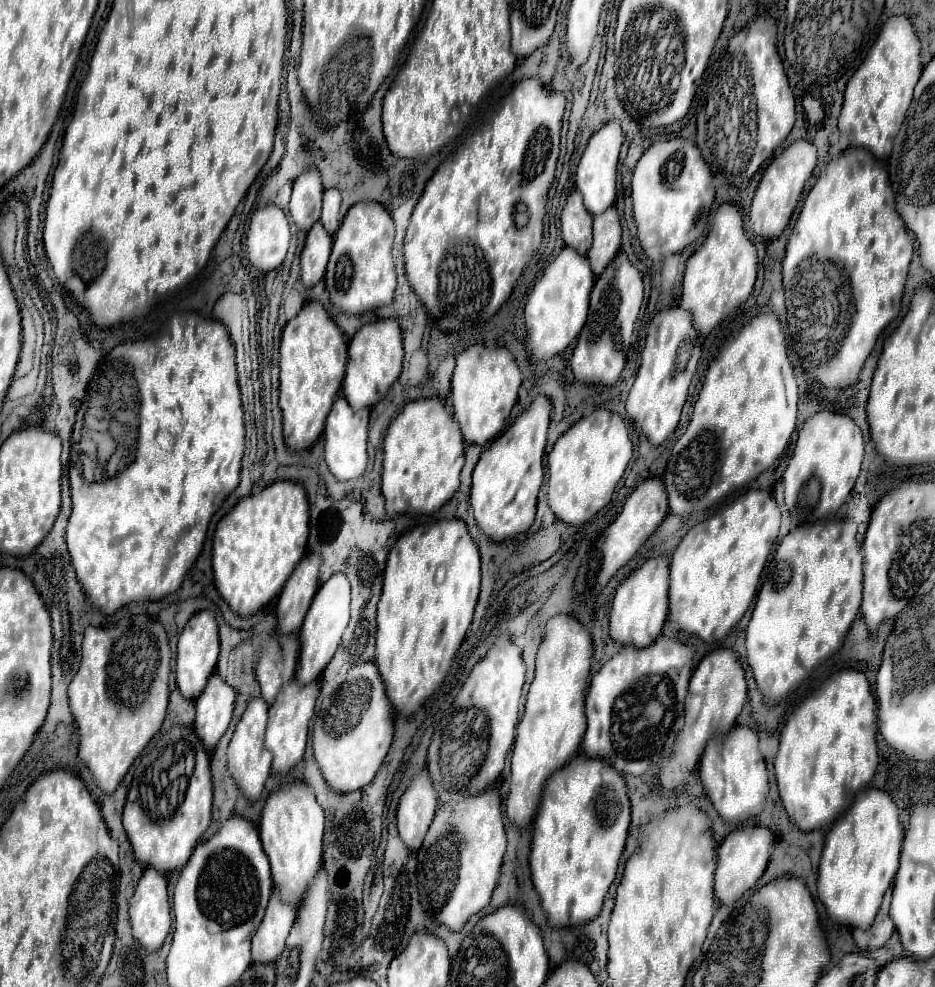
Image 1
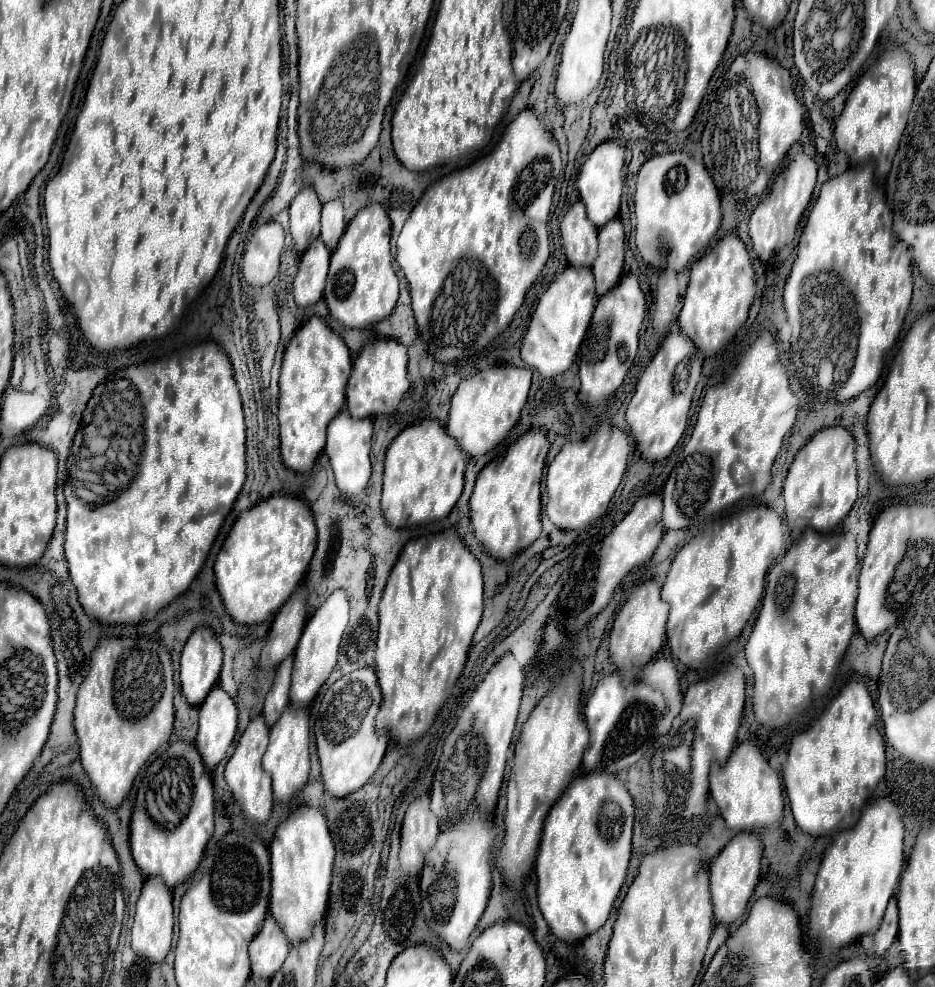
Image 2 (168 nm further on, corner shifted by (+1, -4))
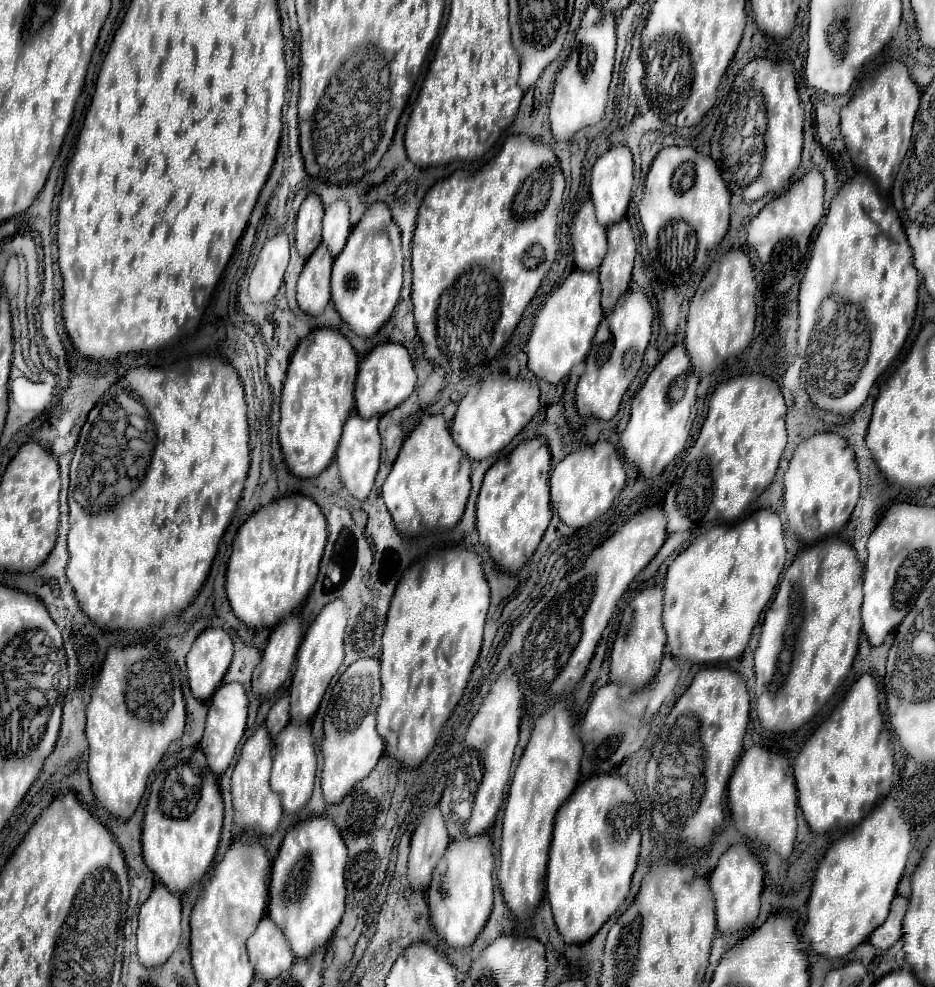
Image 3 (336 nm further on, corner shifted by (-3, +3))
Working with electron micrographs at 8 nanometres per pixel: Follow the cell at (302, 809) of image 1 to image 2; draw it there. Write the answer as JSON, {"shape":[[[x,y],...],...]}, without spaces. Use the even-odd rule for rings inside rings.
{"shape":[[[298,806],[278,824],[270,842],[272,862],[272,890],[270,890],[270,914],[284,928],[290,944],[298,944],[308,938],[312,924],[324,918],[328,904],[328,888],[332,880],[334,848],[324,820],[324,812],[314,806]]]}

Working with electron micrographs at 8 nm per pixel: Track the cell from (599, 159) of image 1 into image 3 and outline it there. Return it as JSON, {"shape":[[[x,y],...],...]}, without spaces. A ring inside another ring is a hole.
{"shape":[[[626,145],[610,147],[604,155],[598,157],[598,161],[592,169],[590,195],[592,195],[592,201],[596,207],[596,219],[600,225],[608,227],[626,217],[630,195],[632,195],[632,185],[634,185],[634,161],[632,161],[632,153]]]}

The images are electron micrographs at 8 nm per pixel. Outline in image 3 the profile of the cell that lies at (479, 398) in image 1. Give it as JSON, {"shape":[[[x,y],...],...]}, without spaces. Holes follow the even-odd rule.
{"shape":[[[490,375],[480,385],[474,385],[462,397],[452,421],[452,437],[470,459],[482,461],[502,451],[524,425],[540,411],[540,391],[530,381],[510,375]]]}

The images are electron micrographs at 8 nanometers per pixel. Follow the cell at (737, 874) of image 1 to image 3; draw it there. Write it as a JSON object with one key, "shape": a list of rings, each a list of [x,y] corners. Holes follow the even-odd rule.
{"shape":[[[734,845],[720,857],[716,869],[710,875],[710,889],[714,893],[716,921],[718,921],[720,933],[726,933],[726,935],[738,933],[758,919],[760,893],[764,885],[762,881],[764,881],[762,865],[746,845]]]}

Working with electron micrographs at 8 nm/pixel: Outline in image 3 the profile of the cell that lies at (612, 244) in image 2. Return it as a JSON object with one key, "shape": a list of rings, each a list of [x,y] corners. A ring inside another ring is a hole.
{"shape":[[[620,221],[608,227],[608,251],[604,263],[600,267],[600,283],[602,283],[602,309],[610,313],[630,287],[632,265],[636,257],[634,233],[628,221]]]}

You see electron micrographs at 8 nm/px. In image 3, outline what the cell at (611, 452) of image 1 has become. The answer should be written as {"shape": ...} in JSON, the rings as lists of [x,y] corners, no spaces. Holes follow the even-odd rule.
{"shape":[[[598,441],[592,447],[566,455],[554,467],[550,475],[552,505],[558,511],[564,525],[582,529],[612,507],[612,501],[618,497],[618,493],[624,487],[624,481],[626,481],[626,473],[616,447],[608,441]]]}

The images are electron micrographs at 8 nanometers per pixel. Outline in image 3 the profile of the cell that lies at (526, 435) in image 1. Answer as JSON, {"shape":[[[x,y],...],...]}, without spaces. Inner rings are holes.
{"shape":[[[530,439],[520,443],[508,459],[498,459],[486,473],[482,481],[482,489],[478,495],[478,535],[480,543],[486,545],[490,557],[500,565],[506,573],[516,573],[524,567],[524,563],[534,555],[536,547],[540,545],[546,527],[552,519],[550,509],[550,449],[544,439]]]}

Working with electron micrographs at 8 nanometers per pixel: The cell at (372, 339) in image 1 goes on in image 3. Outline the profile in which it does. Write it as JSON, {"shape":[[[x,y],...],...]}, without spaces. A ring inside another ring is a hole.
{"shape":[[[400,343],[378,345],[360,363],[356,379],[356,411],[364,419],[384,415],[394,407],[398,407],[404,399],[408,399],[414,391],[414,385],[416,385],[416,373],[406,347]]]}

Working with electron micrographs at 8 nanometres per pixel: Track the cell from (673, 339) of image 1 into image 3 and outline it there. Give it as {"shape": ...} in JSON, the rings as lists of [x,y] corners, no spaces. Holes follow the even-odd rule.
{"shape":[[[682,343],[674,345],[654,367],[644,387],[632,401],[632,417],[620,437],[624,455],[638,467],[644,479],[654,479],[674,461],[686,447],[694,417],[696,417],[696,387],[698,377],[692,373],[690,357]]]}

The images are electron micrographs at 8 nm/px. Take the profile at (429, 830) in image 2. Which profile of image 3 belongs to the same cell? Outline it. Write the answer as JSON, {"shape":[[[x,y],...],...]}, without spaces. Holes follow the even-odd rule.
{"shape":[[[438,807],[424,813],[420,825],[416,827],[410,843],[408,857],[408,881],[412,889],[426,891],[432,881],[432,871],[438,865],[450,843],[442,813]]]}

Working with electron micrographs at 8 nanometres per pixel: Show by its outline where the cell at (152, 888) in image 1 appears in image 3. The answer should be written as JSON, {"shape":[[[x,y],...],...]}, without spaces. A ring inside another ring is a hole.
{"shape":[[[156,885],[150,897],[140,907],[138,915],[138,961],[144,967],[158,967],[168,961],[180,943],[180,897],[170,893],[164,885]]]}

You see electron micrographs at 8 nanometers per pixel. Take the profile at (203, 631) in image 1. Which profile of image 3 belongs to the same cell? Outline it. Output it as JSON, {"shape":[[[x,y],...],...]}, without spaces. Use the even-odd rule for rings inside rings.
{"shape":[[[206,629],[194,641],[186,665],[188,683],[196,699],[208,701],[222,685],[226,669],[232,661],[232,639],[224,629]]]}

